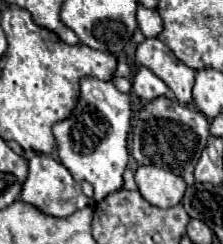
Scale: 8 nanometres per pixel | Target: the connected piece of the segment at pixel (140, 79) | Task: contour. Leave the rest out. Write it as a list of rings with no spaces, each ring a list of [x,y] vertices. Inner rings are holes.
[[[139,68],[139,72],[133,76],[133,92],[143,102],[149,102],[157,96],[165,96],[169,92],[169,88],[153,72],[149,72],[147,68]]]

